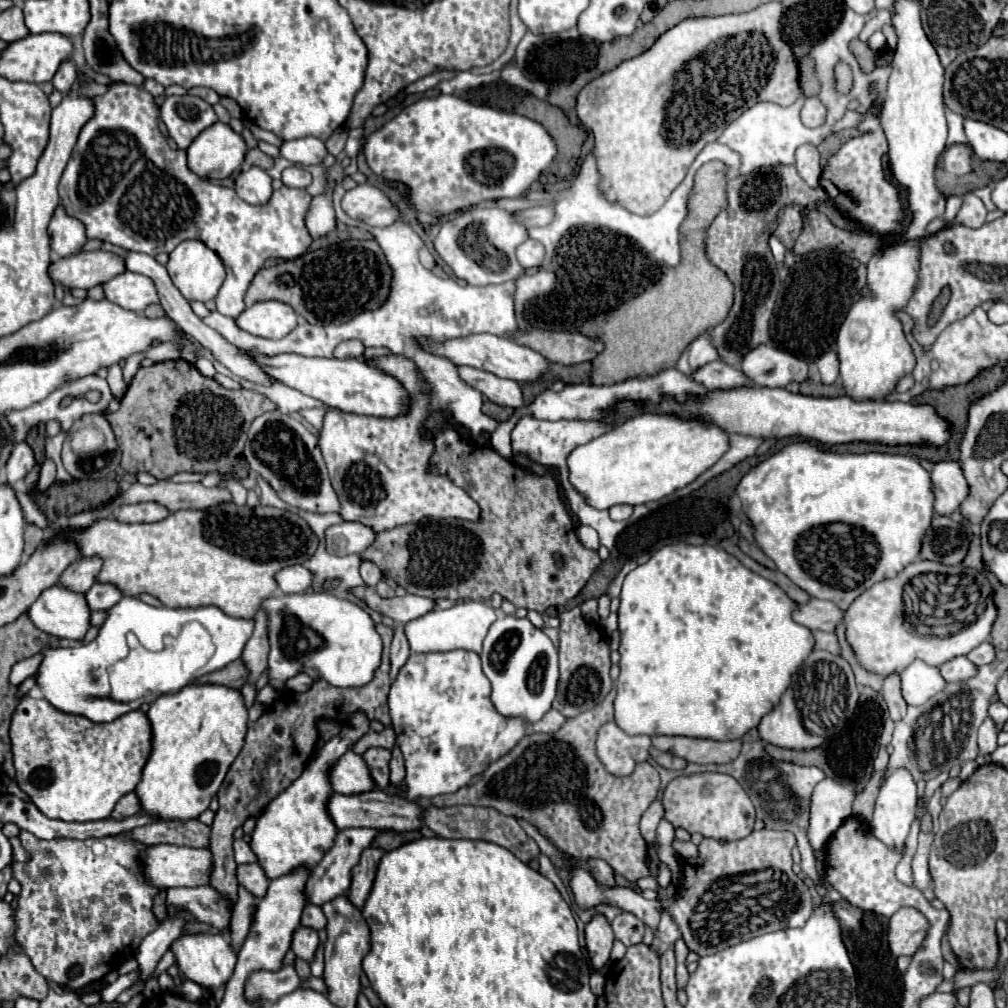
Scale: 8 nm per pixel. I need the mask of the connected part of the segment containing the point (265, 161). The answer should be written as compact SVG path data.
M254 148L254 150L248 150L246 160L244 160L244 166L246 166L246 168L250 168L250 166L258 166L258 168L268 170L268 168L274 166L274 158L266 156L260 148Z

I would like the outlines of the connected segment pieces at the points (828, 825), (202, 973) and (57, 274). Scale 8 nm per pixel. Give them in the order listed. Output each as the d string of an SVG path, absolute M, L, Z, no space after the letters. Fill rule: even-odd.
M826 777L816 784L808 828L808 840L814 850L820 850L830 840L830 836L852 816L854 798L854 782Z
M216 932L190 934L184 938L178 938L172 944L172 950L176 954L176 964L180 966L180 974L184 974L184 978L200 984L202 988L206 988L210 994L214 994L220 986L224 986L230 980L234 964L236 964L236 954L232 952L228 940Z
M80 252L76 256L70 258L60 258L56 262L50 264L50 278L56 284L62 284L64 288L94 288L96 284L104 284L108 280L112 280L114 276L122 274L126 270L126 266L122 264L122 256L114 254L114 252Z

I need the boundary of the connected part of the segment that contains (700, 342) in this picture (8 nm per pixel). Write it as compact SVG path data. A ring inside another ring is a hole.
M706 332L702 336L698 336L694 342L688 344L688 348L682 352L682 356L676 364L676 370L690 376L698 368L702 368L702 364L708 364L708 362L714 362L714 360L720 360L720 356L710 342L710 334Z

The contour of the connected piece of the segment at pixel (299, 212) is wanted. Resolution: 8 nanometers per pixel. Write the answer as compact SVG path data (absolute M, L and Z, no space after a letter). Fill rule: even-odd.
M110 82L108 92L94 98L94 116L80 130L76 148L72 150L60 180L60 200L66 204L70 216L84 222L86 234L90 238L100 238L126 250L156 256L160 252L170 254L184 240L202 240L222 258L226 266L226 280L216 296L218 312L230 318L238 318L246 308L244 294L254 274L264 266L264 260L292 260L302 256L312 244L314 238L306 228L306 214L310 210L312 196L306 190L282 186L280 190L274 190L268 204L246 204L232 188L224 188L220 184L198 178L186 164L186 152L170 148L158 130L158 120L160 108L156 106L150 92L126 82Z

